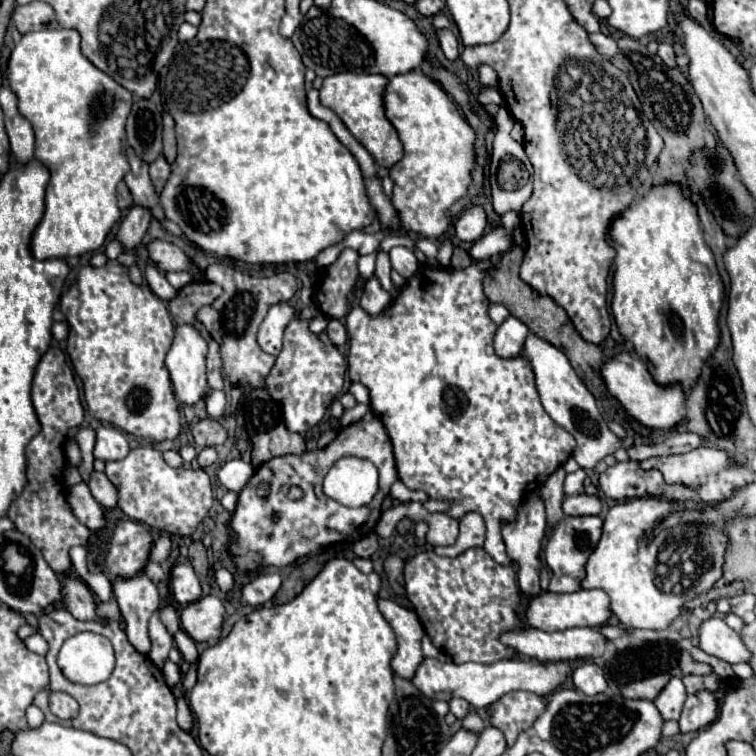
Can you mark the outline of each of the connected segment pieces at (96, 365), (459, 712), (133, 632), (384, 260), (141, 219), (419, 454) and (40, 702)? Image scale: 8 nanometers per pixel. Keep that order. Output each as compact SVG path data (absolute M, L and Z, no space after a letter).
M117 259L107 261L103 267L83 265L79 269L77 283L61 297L61 311L69 325L69 357L83 381L83 395L89 415L97 421L107 421L135 437L165 441L175 439L181 431L179 409L171 389L171 379L165 367L167 349L175 337L175 325L161 301L149 285L135 285L127 277L129 269Z
M453 697L453 699L449 701L449 711L451 711L455 717L463 719L463 717L469 713L469 703L463 701L463 699L459 699L459 697Z
M145 575L135 577L117 577L112 583L113 595L119 603L121 615L127 621L127 639L143 655L149 653L151 641L147 635L147 623L153 611L159 609L159 591L157 585Z
M377 251L377 267L375 267L375 275L381 281L383 289L391 291L391 279L389 279L389 271L391 271L391 263L389 263L389 255L385 251Z
M141 205L131 207L131 211L123 219L119 233L117 233L117 237L119 237L119 241L123 243L125 249L133 249L135 245L141 243L151 219L153 219L153 215L147 207L141 207Z
M421 265L419 271L407 279L407 283L403 285L403 289L399 291L399 297L395 297L391 301L391 305L371 317L365 309L361 309L359 305L355 305L349 315L347 315L347 335L349 335L349 377L351 381L357 381L361 385L365 385L369 389L371 395L371 409L377 415L377 419L383 421L389 439L393 443L393 453L395 453L395 463L397 463L397 473L399 479L409 489L422 489L427 491L427 495L431 499L453 499L455 505L449 509L451 517L461 517L467 511L477 511L485 517L486 538L484 542L484 550L501 565L511 565L511 559L505 553L505 543L501 539L499 527L505 521L511 521L517 515L517 509L521 507L521 501L535 489L539 489L543 485L543 481L547 481L547 477L559 469L567 457L573 453L575 449L575 439L571 437L571 433L567 433L561 425L557 425L555 421L551 421L551 417L547 417L541 401L539 401L539 393L535 389L535 377L531 371L531 365L521 359L503 359L497 357L493 351L493 335L497 325L489 319L487 315L487 297L483 293L481 287L481 279L483 279L483 271L479 265L469 265L465 269L445 269L445 267L429 267L429 265Z
M39 691L37 695L35 695L35 701L33 701L43 713L45 713L45 721L51 721L51 711L49 711L49 695L47 695L47 691Z

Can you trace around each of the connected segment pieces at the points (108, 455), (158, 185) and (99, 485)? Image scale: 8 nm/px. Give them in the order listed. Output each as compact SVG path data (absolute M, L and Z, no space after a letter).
M103 425L97 429L95 459L117 461L117 459L123 459L127 453L129 453L127 437L119 429L115 429L111 425Z
M161 155L157 161L153 161L153 163L149 165L151 183L153 183L153 187L155 187L155 191L157 191L157 193L161 193L161 191L163 191L163 185L165 185L165 181L167 181L169 173L171 173L171 169L169 169L169 163L167 163L165 155Z
M93 471L91 481L89 481L89 489L93 493L93 497L107 509L115 509L117 501L119 501L119 493L115 489L115 485L111 485L111 481L107 479L105 473L97 473Z

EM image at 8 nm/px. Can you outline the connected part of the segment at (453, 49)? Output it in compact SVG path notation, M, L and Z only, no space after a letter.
M437 29L437 37L439 37L439 41L441 41L441 47L443 47L443 53L445 53L445 57L447 59L457 59L457 55L459 55L459 43L457 43L457 37L455 37L455 33L451 31L451 29Z

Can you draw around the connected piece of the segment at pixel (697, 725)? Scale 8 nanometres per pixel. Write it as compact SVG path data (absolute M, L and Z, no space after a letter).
M699 691L693 695L687 695L681 717L679 717L679 729L681 733L699 731L701 727L709 725L717 717L717 699L711 691Z

